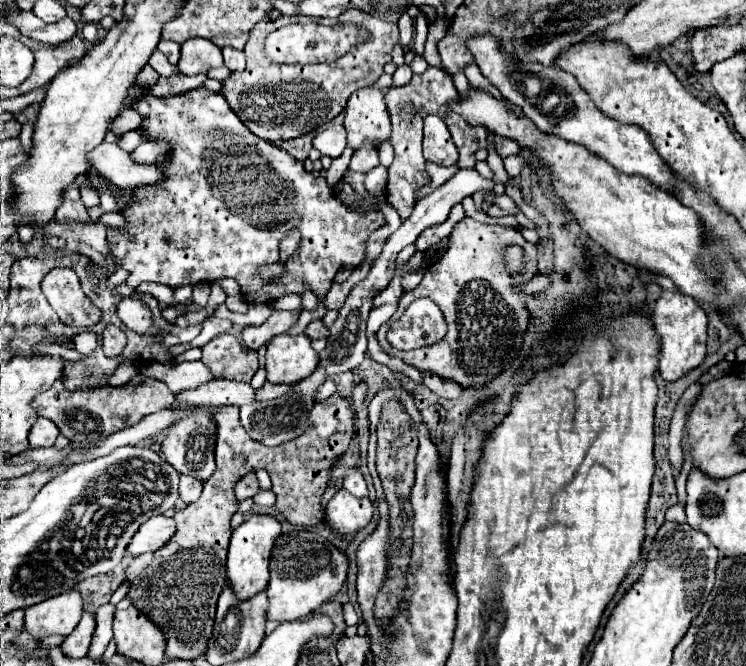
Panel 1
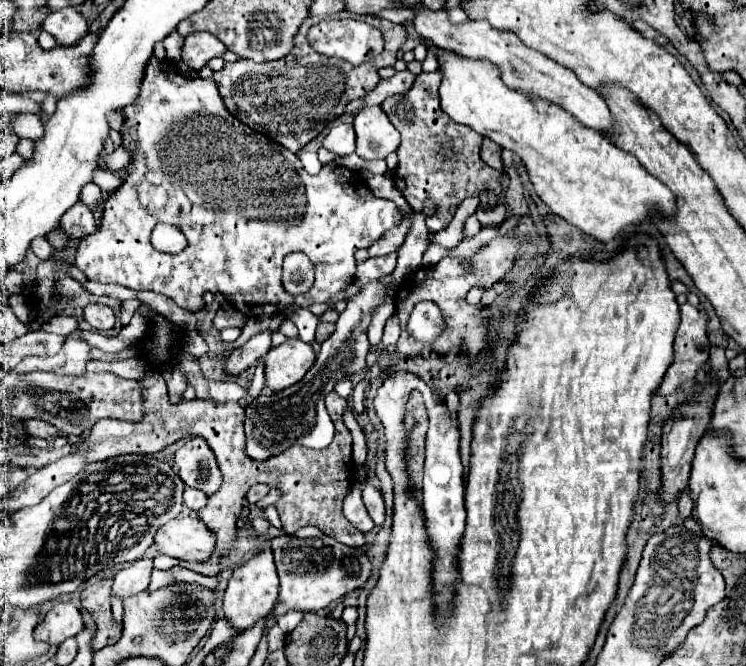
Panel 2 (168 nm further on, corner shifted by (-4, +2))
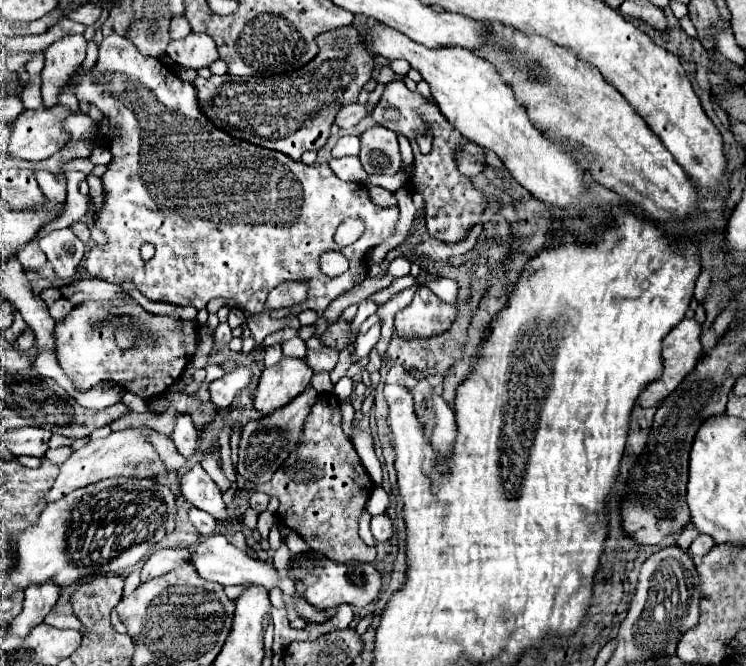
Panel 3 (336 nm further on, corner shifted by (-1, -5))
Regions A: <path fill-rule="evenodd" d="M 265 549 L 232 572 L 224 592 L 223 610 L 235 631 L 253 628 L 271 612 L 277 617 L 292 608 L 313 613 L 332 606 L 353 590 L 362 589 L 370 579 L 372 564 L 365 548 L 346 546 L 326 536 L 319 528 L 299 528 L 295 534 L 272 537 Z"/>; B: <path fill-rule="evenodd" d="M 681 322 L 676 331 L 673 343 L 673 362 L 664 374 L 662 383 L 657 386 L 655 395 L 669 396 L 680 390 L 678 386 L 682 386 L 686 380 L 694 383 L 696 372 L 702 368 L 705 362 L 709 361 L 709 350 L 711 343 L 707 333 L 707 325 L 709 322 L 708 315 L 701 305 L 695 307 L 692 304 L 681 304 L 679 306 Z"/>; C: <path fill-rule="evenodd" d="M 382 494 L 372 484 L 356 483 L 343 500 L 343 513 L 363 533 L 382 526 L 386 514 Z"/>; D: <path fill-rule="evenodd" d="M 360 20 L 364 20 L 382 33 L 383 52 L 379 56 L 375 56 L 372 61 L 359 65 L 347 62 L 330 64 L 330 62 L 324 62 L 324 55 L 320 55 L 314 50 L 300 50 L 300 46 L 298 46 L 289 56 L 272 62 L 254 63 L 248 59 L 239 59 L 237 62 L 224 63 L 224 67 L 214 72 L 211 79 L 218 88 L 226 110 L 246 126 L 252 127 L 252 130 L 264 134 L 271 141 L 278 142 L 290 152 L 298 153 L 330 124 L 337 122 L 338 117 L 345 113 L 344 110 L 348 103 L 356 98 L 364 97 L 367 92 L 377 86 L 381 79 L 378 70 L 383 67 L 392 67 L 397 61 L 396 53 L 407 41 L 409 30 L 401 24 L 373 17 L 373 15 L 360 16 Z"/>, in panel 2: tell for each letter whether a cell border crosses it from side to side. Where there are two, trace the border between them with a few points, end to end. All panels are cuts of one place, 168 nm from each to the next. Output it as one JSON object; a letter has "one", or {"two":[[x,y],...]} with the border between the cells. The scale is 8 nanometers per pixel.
{"A":{"two":[[268,545],[278,576],[278,596],[273,611]]},"B":"one","C":{"two":[[363,483],[360,493],[367,514],[374,525]]},"D":"one"}

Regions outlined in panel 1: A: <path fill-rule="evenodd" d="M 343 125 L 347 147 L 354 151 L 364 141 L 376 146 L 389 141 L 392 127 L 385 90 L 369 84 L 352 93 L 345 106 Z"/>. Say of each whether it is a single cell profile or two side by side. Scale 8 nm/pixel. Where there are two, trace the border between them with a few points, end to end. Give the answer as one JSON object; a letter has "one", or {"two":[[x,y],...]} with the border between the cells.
{"A":"one"}

